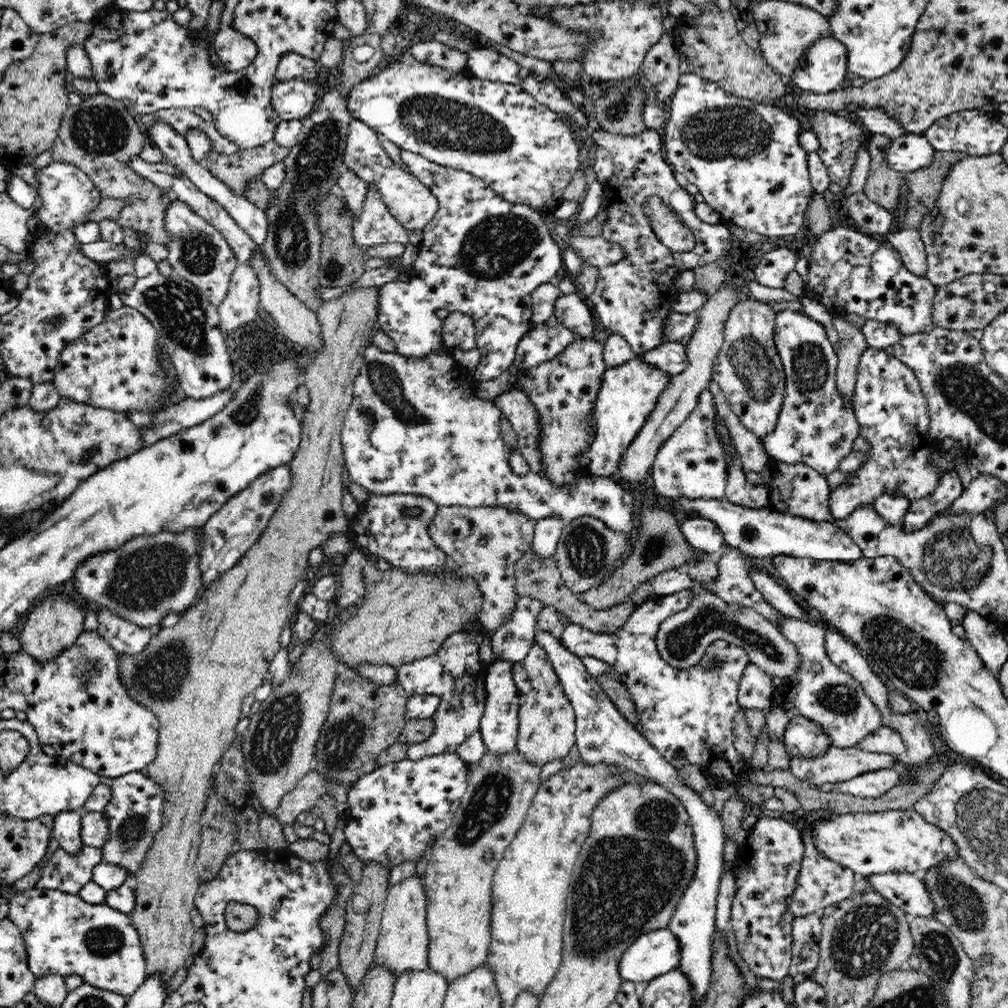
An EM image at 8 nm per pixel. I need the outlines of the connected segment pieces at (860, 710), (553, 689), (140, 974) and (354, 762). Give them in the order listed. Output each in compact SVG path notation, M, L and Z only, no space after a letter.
M781 615L780 633L796 645L800 653L798 672L790 676L777 688L778 697L772 710L765 713L765 726L770 740L783 740L788 720L798 714L816 721L829 736L832 747L858 747L860 740L882 726L882 713L876 703L868 697L864 687L846 671L836 666L825 649L825 630L820 624L809 624L800 619Z
M538 643L521 660L531 680L531 692L522 697L519 706L517 751L532 764L543 767L548 762L563 759L575 745L575 710L568 700L548 653Z
M34 886L8 900L8 917L21 930L27 950L28 967L36 979L52 973L60 974L64 979L76 974L84 980L83 984L126 998L133 996L146 980L147 961L131 915L114 910L105 902L90 904L77 894Z
M354 669L340 671L333 682L327 719L316 743L314 770L348 789L362 776L377 770L378 756L398 741L406 724L408 698L410 695L398 679L392 684L379 685L364 679Z

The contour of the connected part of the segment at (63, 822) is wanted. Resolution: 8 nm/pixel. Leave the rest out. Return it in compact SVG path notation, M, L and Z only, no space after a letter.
M78 811L57 812L54 815L53 837L66 853L76 854L84 845L80 829L81 816Z

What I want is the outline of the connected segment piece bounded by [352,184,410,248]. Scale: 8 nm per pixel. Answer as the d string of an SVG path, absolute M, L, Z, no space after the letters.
M368 184L364 206L355 219L352 231L354 242L362 248L386 242L406 245L409 243L409 232L390 214L380 192Z

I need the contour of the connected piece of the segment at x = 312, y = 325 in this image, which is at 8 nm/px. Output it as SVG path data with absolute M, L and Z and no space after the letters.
M259 249L256 254L254 254L252 262L248 264L256 271L256 277L258 277L258 282L260 283L259 302L261 307L274 319L277 328L288 340L293 342L294 346L299 348L299 351L305 351L309 353L310 356L313 356L323 345L317 314L308 308L304 302L296 298L296 296L275 277L275 274L270 272L263 258L263 253Z

